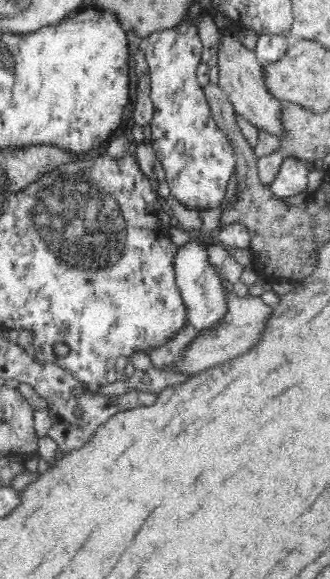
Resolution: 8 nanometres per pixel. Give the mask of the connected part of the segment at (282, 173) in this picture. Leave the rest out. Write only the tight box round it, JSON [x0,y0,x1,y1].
[269,155,307,200]

